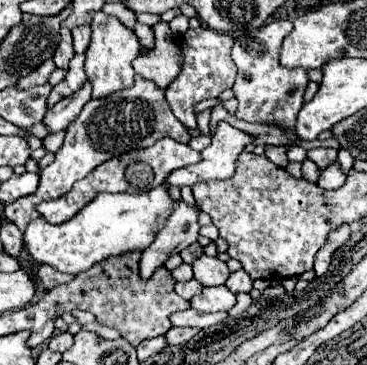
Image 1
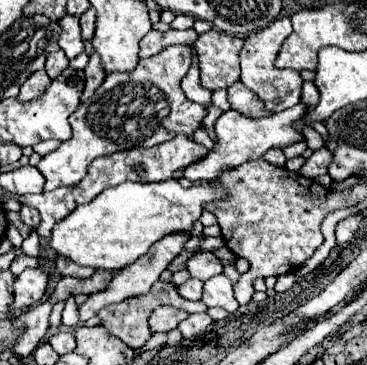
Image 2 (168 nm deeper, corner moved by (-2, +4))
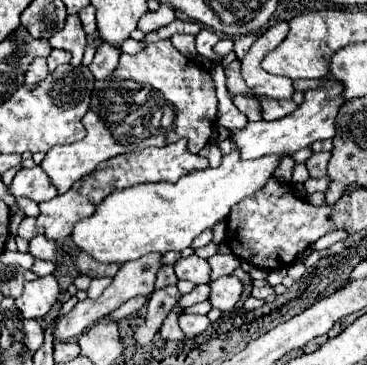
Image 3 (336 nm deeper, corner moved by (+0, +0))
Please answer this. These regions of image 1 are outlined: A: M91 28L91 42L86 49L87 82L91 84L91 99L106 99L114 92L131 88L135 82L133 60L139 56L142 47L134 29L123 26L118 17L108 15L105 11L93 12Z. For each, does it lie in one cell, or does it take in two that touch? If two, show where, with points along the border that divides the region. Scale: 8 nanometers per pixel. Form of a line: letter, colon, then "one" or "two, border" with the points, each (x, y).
A: one

